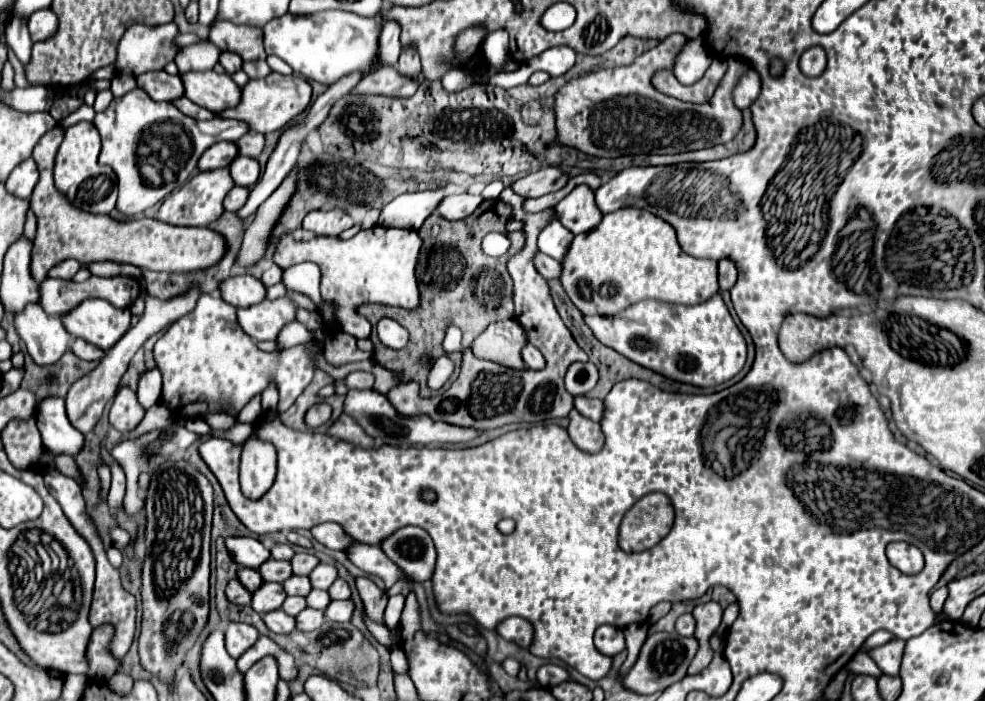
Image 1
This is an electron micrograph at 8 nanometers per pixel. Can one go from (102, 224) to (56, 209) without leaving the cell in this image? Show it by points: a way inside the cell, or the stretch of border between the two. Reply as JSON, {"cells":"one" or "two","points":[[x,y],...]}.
{"cells":"one","points":[[79,220]]}

